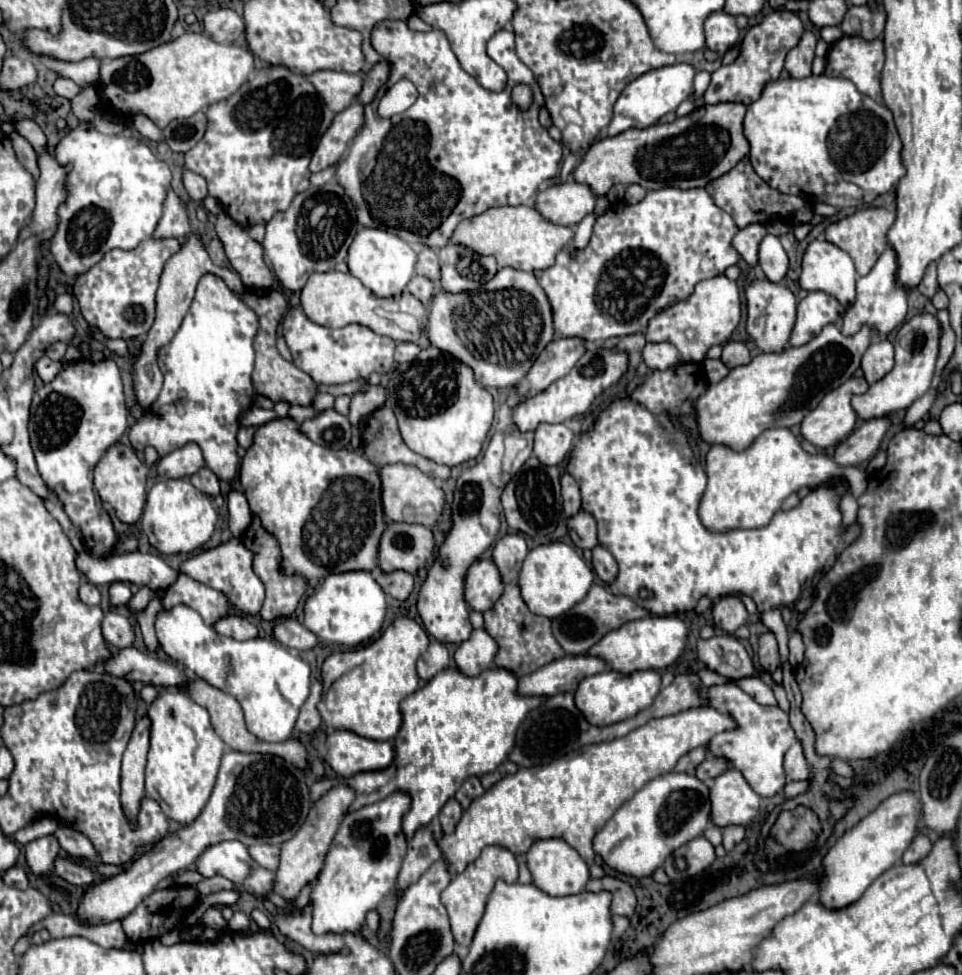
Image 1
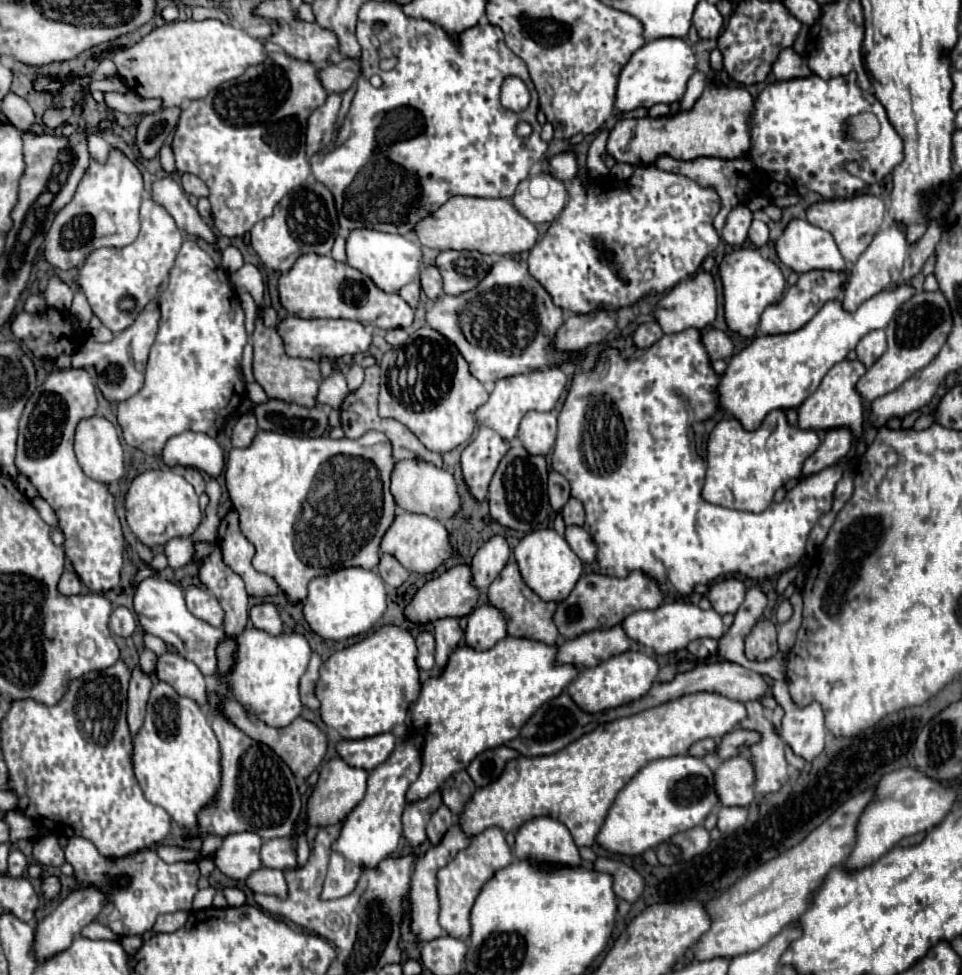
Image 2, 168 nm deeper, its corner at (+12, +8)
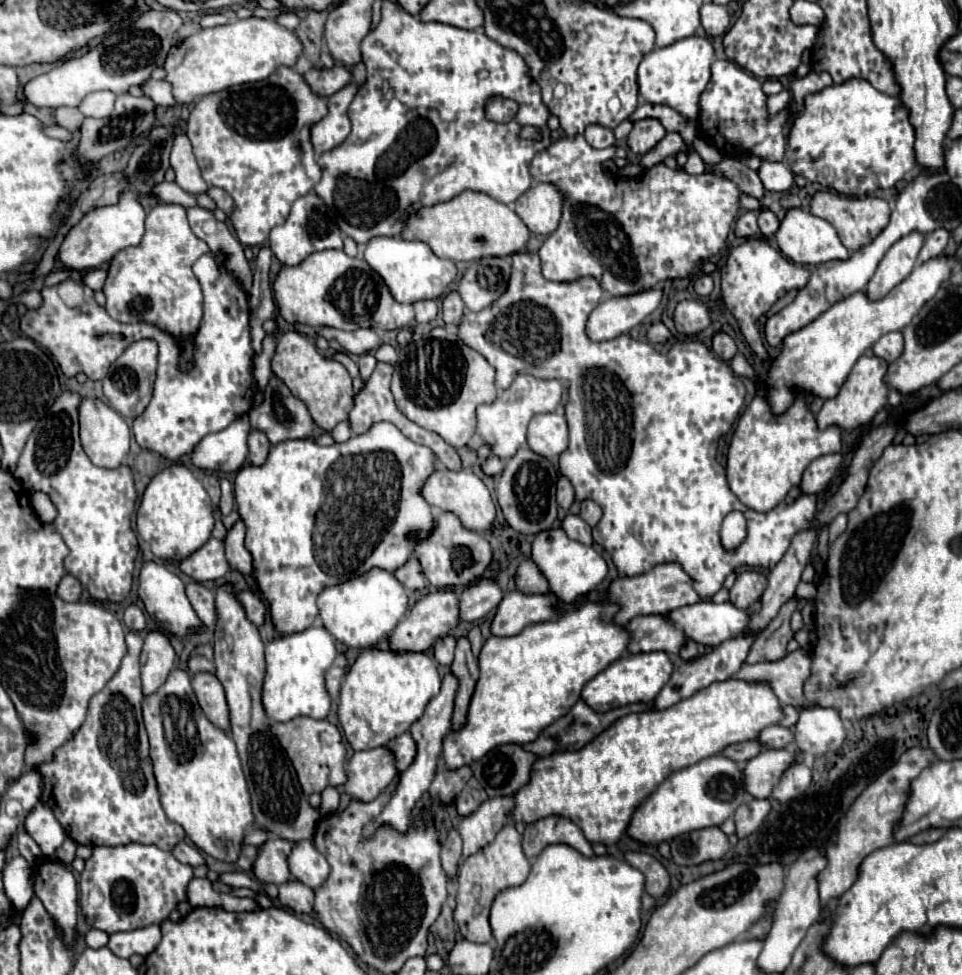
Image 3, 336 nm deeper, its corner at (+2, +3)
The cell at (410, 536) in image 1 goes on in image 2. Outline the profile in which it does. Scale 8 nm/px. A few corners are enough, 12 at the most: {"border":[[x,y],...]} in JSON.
{"border":[[397,510],[381,552],[409,572],[451,556],[439,520]]}

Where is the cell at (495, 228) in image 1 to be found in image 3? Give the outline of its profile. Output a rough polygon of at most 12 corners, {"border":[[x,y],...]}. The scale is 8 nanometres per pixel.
{"border":[[481,191],[409,215],[401,237],[439,257],[505,257],[529,229]]}

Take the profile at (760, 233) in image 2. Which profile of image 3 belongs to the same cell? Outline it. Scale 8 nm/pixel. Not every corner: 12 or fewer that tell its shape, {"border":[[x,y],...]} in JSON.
{"border":[[773,211],[759,213],[759,229],[765,237],[779,229],[779,219]]}

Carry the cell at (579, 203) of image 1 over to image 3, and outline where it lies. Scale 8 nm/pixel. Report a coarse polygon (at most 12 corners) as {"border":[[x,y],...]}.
{"border":[[535,183],[513,211],[531,233],[551,235],[561,219],[563,195]]}

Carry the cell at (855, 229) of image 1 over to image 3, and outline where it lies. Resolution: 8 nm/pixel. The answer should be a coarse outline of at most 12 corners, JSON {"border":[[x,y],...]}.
{"border":[[817,191],[811,213],[857,251],[885,229],[885,199]]}

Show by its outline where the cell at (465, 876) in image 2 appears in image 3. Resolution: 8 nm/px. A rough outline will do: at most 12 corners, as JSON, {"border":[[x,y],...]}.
{"border":[[515,825],[459,867],[455,923],[493,943],[489,909],[531,863]]}

